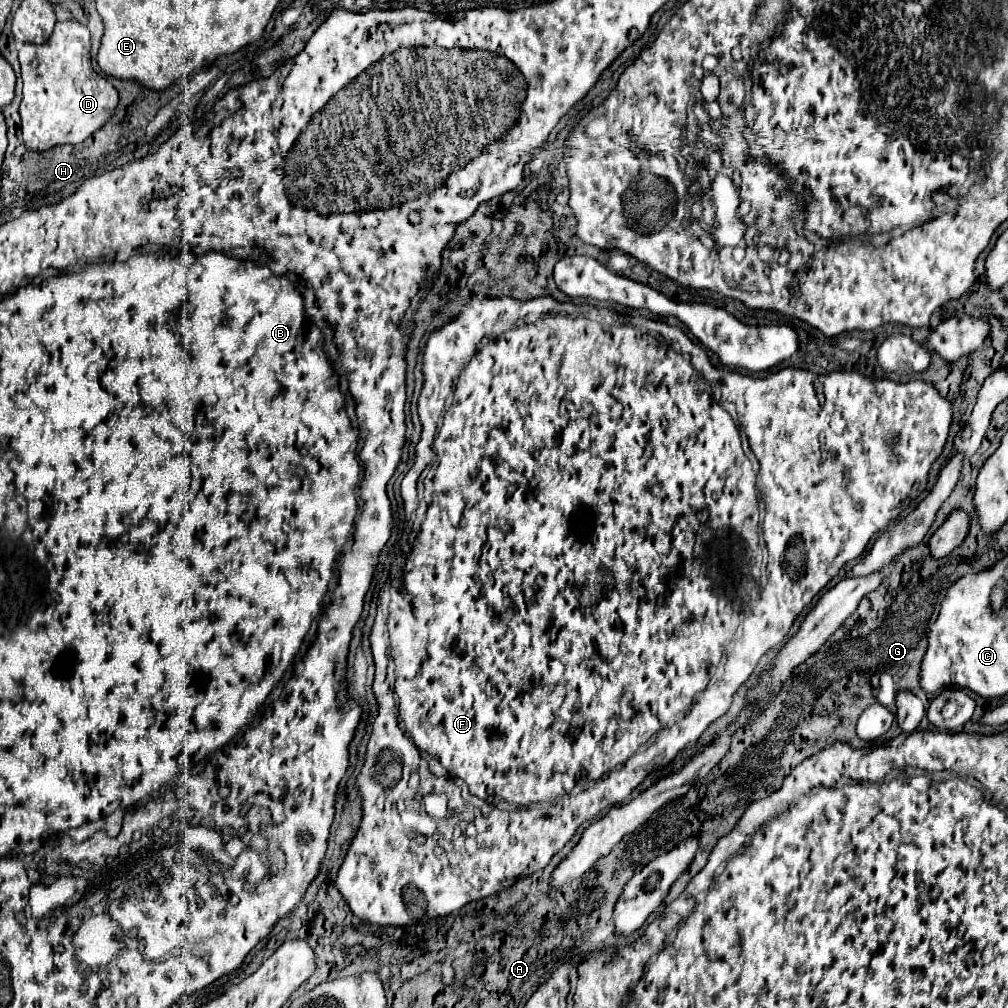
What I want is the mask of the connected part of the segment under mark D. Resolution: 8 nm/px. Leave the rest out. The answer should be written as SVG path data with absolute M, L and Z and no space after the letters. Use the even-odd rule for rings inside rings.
M78 21L56 23L54 33L44 45L22 45L18 59L24 81L20 117L28 149L46 151L56 145L82 143L114 113L118 93L106 77L92 69L90 33Z

